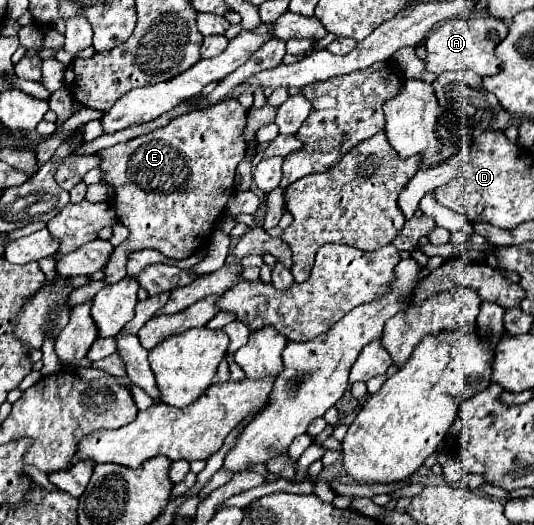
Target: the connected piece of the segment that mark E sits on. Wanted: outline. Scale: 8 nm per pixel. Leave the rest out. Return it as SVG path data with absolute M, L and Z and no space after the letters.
M224 101L208 107L206 111L194 111L172 119L168 125L134 137L126 143L118 143L98 151L102 181L114 187L112 207L122 225L128 227L128 239L116 247L104 265L104 283L118 283L126 277L126 263L130 251L156 249L170 259L186 259L198 249L208 245L216 221L224 215L228 197L232 195L234 175L238 163L246 155L246 139L242 137L246 127L246 109L238 101Z

